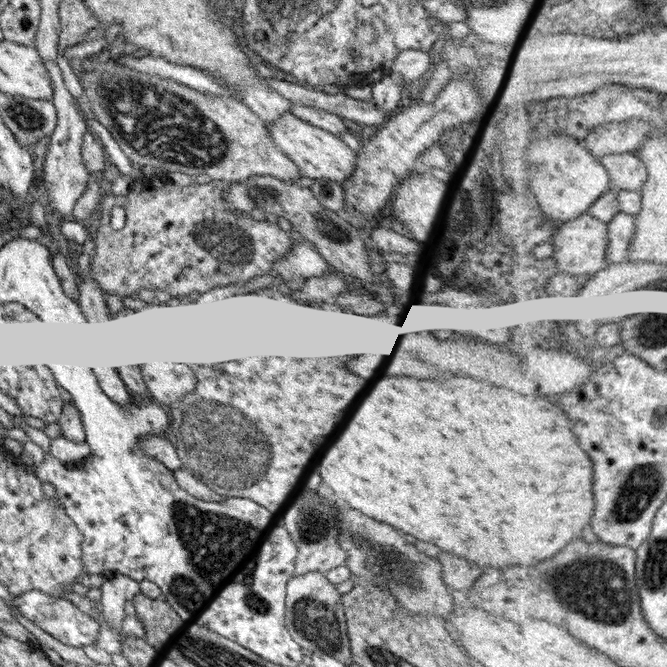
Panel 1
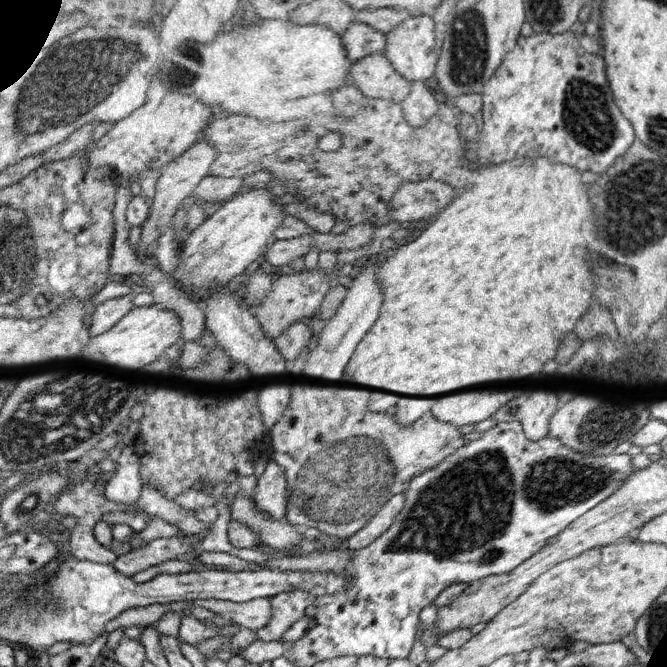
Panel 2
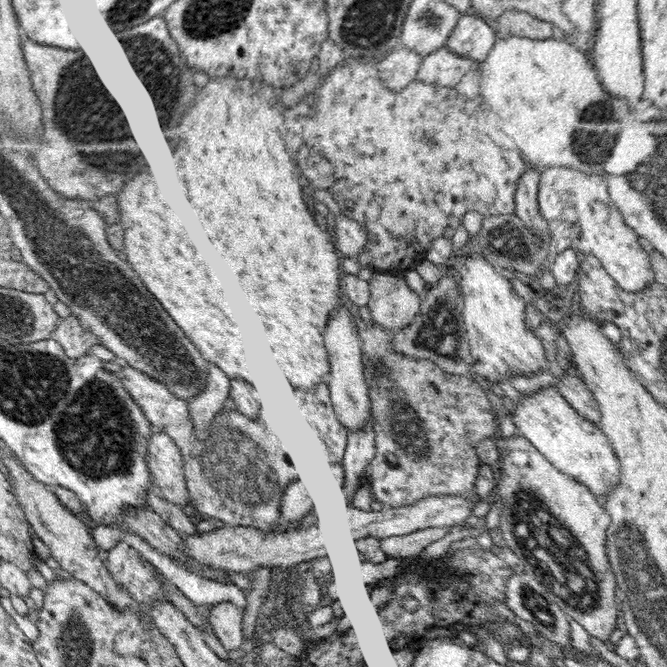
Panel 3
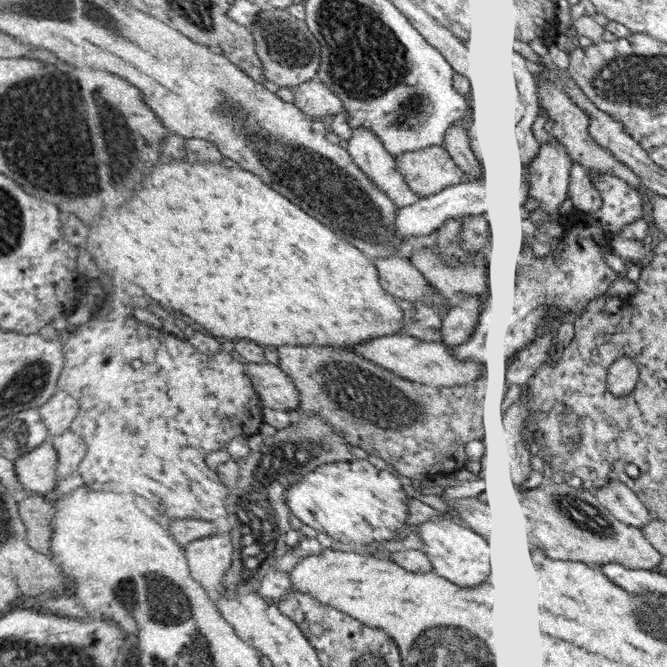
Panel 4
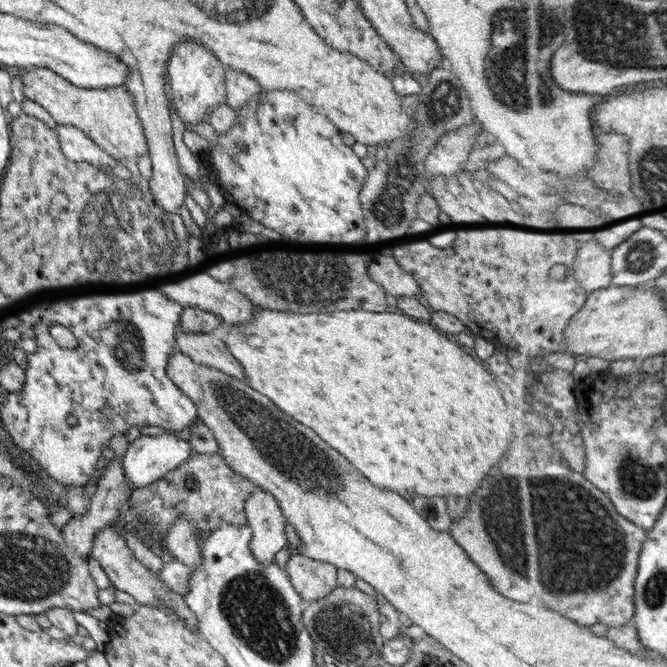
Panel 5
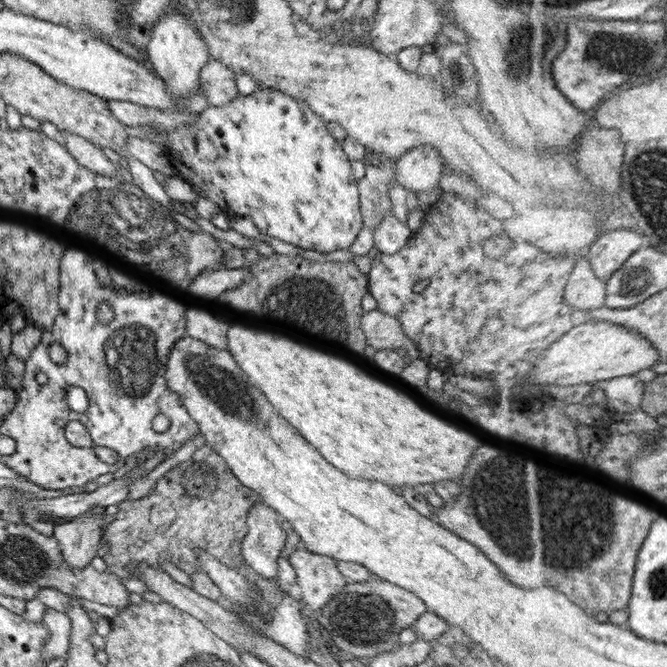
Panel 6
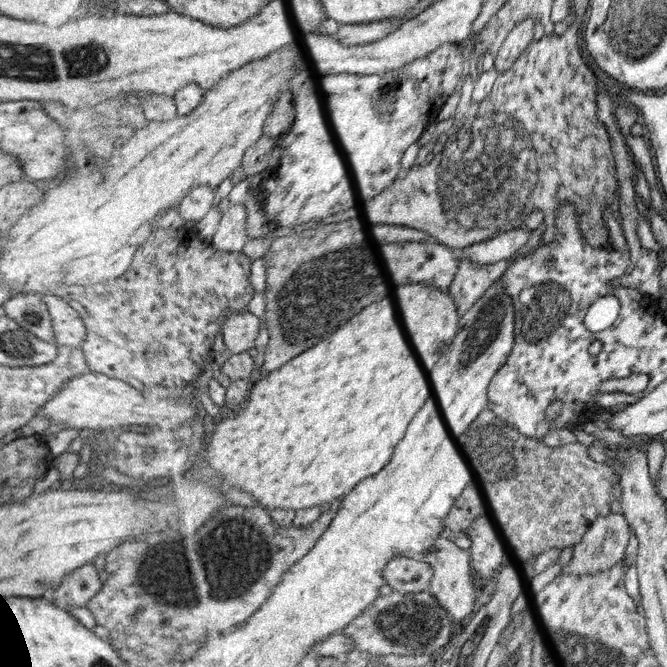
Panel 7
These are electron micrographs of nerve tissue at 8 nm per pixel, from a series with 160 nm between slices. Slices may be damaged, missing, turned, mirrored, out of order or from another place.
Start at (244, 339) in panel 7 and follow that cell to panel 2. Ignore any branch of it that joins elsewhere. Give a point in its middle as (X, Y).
(288, 299)

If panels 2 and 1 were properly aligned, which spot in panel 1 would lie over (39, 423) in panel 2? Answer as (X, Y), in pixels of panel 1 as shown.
(121, 97)

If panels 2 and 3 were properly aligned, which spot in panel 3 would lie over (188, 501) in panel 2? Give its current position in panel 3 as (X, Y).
(396, 542)

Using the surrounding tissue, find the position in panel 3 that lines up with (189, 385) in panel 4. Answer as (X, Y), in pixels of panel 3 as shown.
(387, 205)

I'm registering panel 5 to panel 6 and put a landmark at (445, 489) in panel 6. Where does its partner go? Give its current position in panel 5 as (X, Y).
(446, 489)

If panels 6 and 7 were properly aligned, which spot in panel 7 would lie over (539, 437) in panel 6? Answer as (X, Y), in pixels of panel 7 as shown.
(143, 471)

